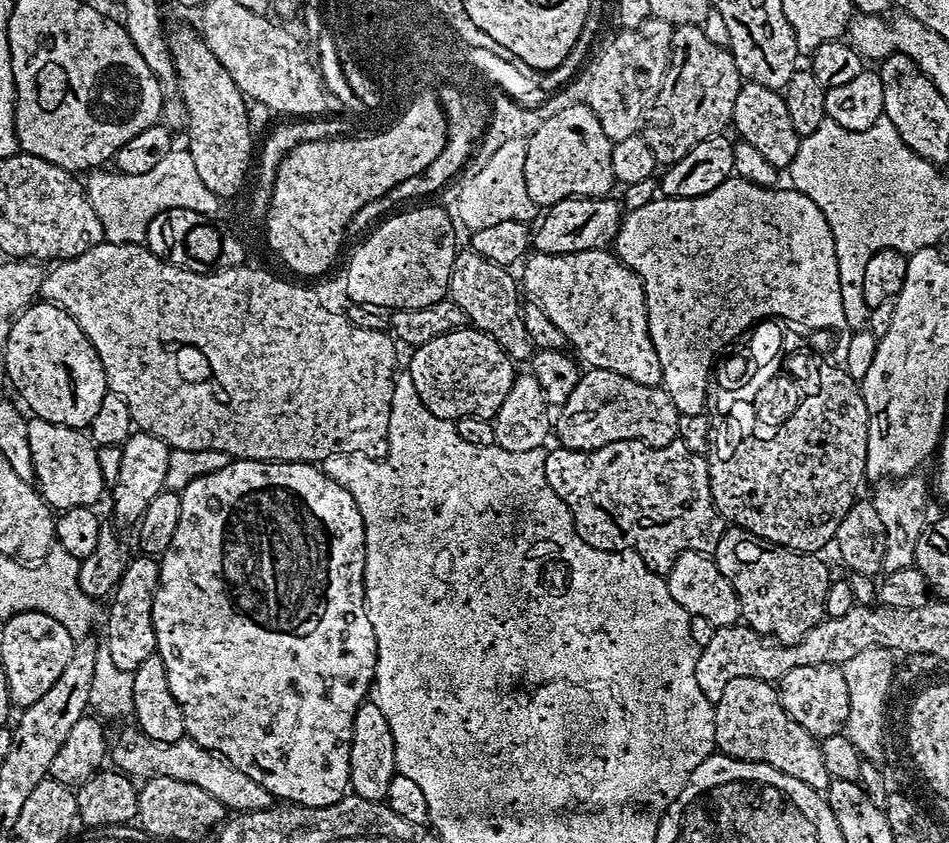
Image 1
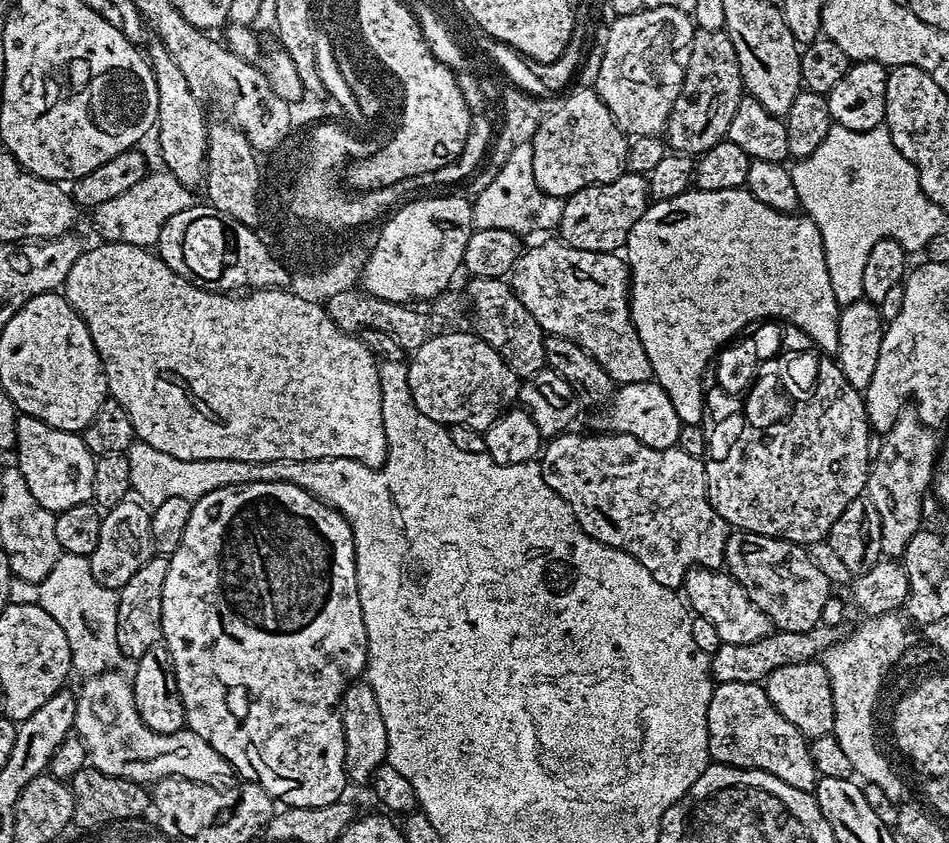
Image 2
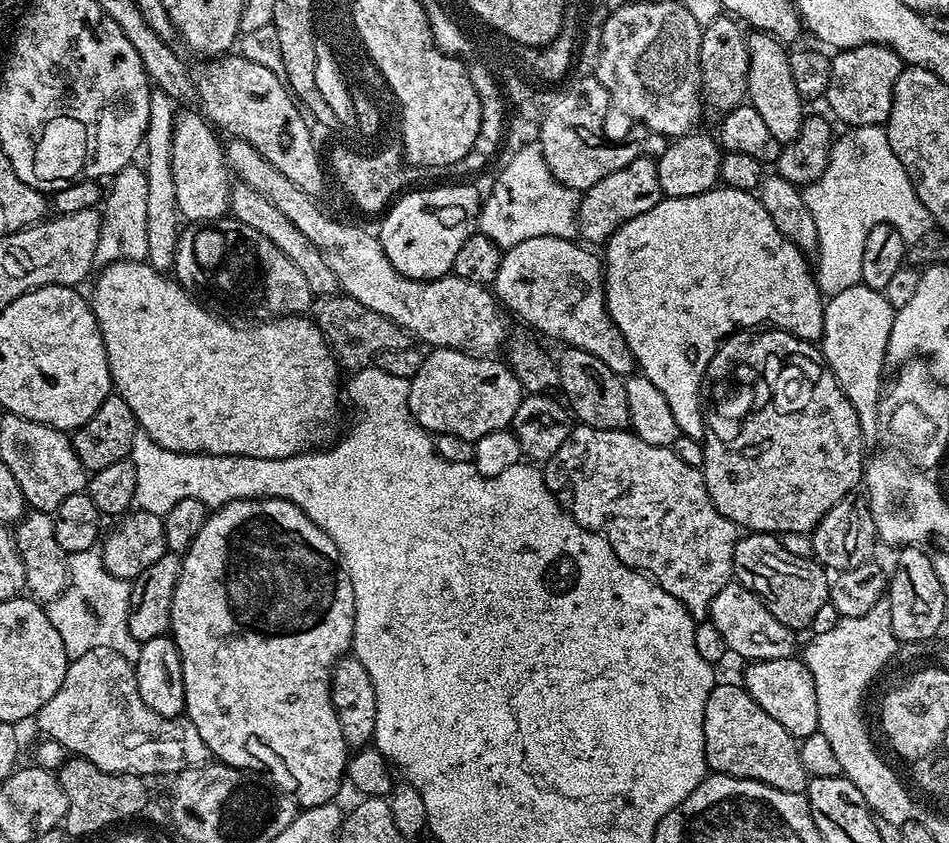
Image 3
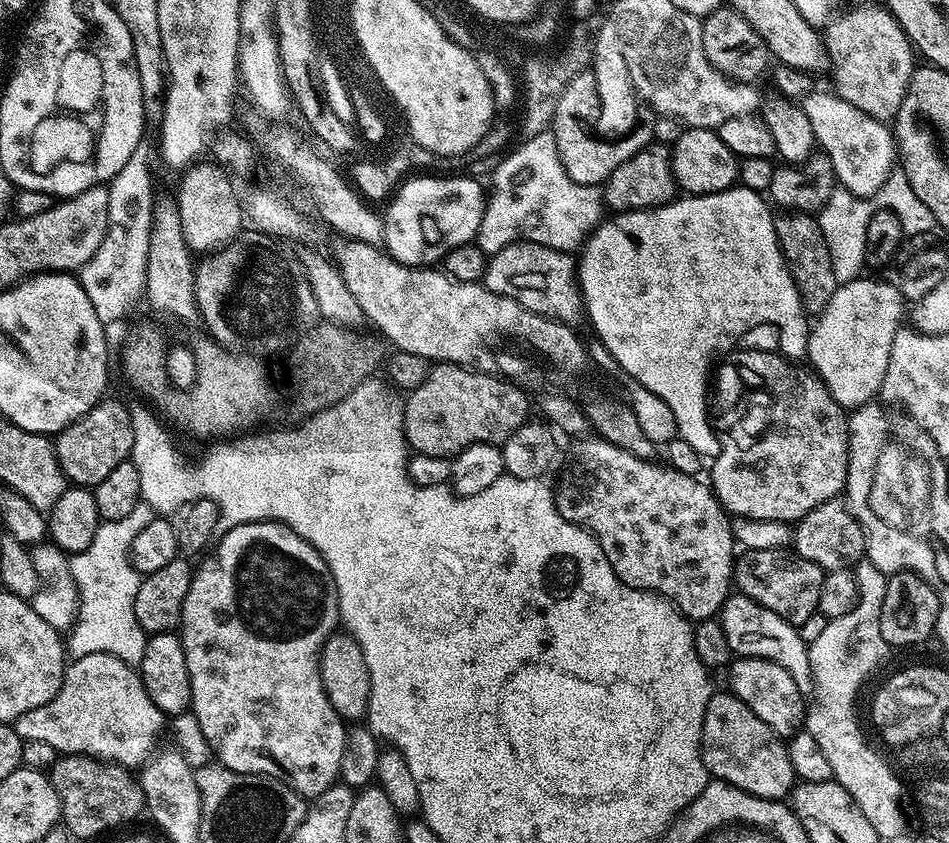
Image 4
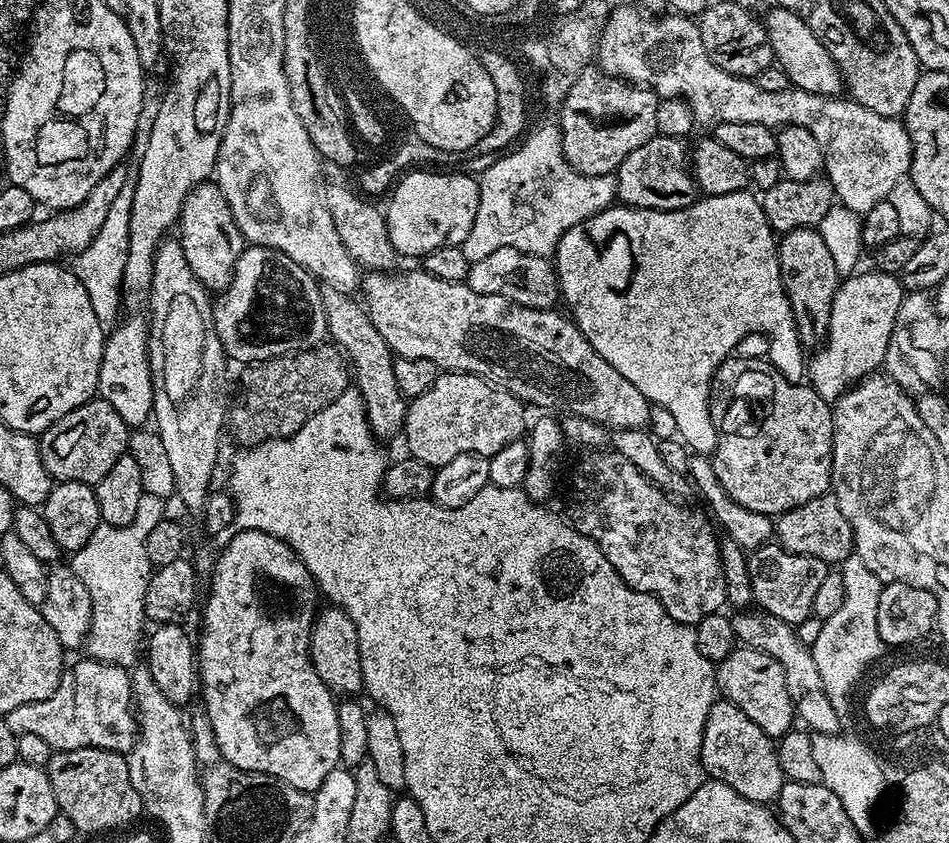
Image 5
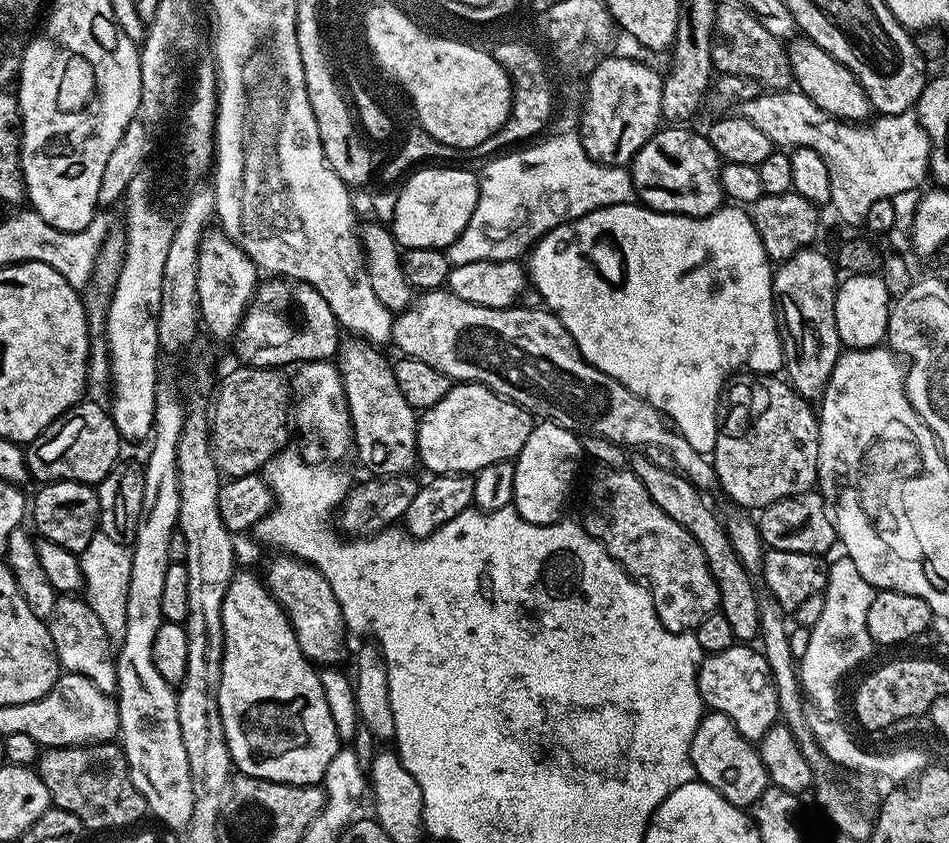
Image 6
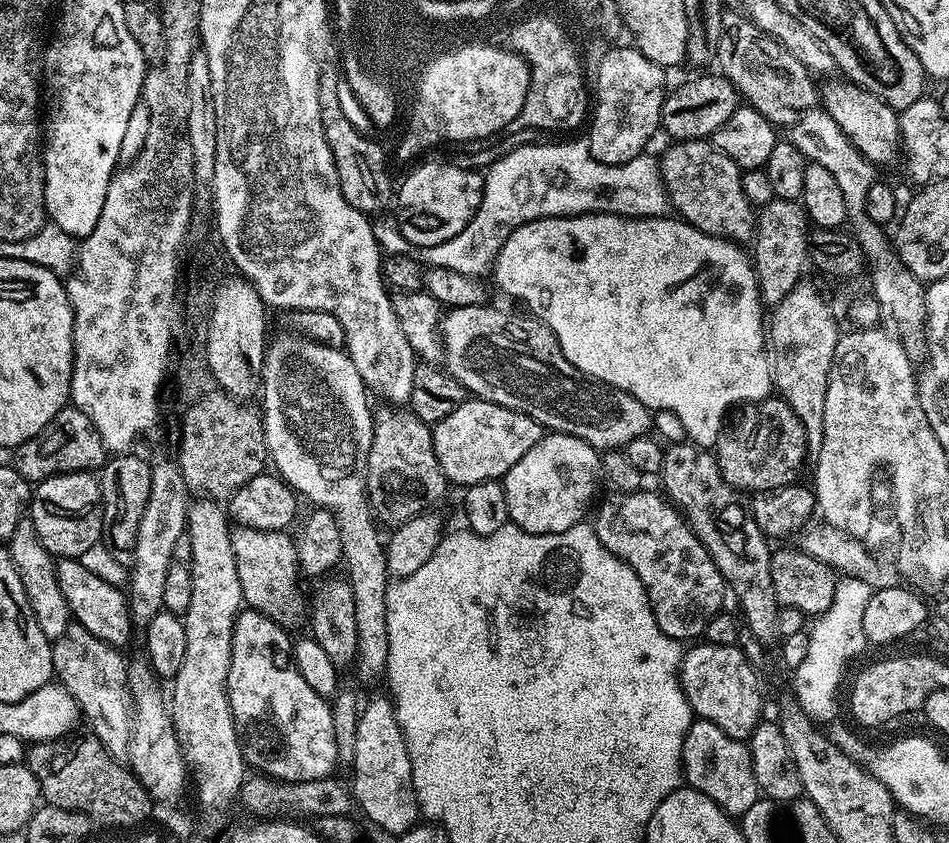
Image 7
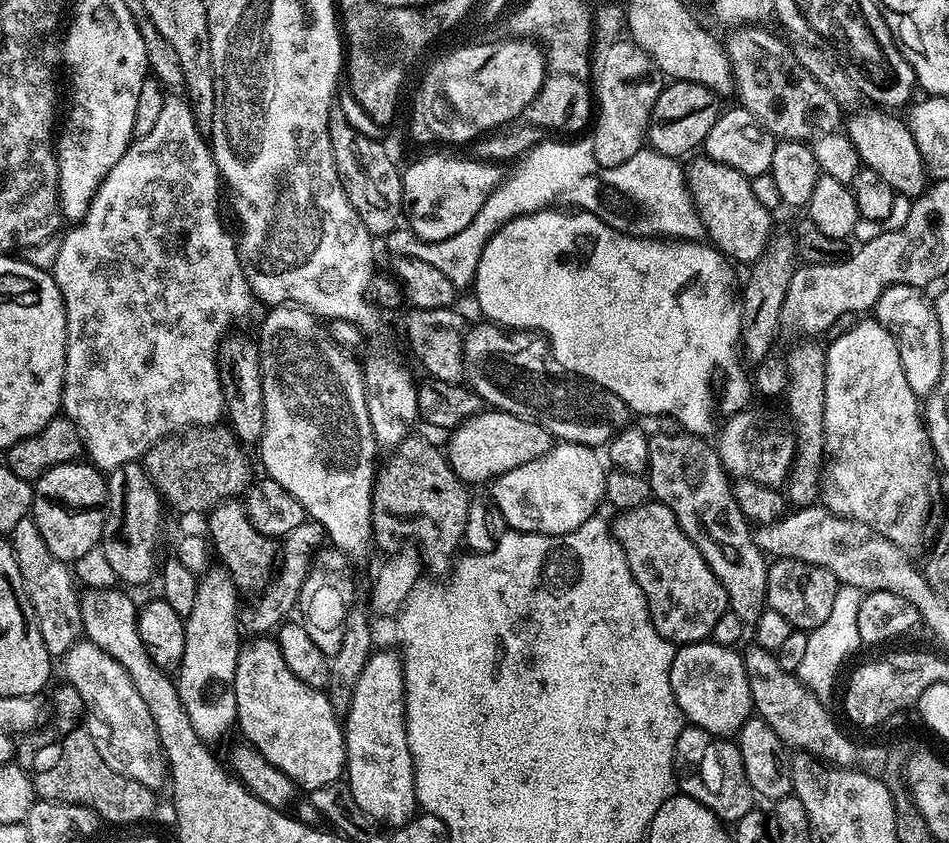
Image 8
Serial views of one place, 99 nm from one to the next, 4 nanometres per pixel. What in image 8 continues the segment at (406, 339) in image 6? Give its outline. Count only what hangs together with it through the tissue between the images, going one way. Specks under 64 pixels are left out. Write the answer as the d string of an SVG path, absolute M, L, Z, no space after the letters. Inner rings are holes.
M479 322L463 333L464 376L467 383L480 395L485 405L501 412L509 412L527 420L538 422L557 441L569 444L604 446L608 441L629 427L630 410L618 394L590 382L586 378L568 372L558 358L554 358L552 345L535 330L508 330L491 322Z

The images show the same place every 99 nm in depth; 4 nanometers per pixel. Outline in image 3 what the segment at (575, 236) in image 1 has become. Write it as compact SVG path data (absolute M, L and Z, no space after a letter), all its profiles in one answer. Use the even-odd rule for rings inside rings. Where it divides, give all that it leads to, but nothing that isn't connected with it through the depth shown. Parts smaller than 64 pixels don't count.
M643 154L637 156L633 164L622 166L622 170L606 174L602 182L594 182L594 186L583 189L580 197L580 213L576 219L579 239L589 240L584 241L589 245L603 245L626 221L638 218L638 214L646 214L646 210L654 210L654 206L658 206L663 196L662 186L658 186L655 159Z

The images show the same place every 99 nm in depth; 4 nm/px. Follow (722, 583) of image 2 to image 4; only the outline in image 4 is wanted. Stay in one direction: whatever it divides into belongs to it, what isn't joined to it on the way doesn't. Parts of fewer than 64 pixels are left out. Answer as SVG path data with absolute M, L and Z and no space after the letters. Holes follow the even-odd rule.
M743 594L729 595L721 606L718 619L722 630L726 630L726 639L730 642L730 650L737 657L753 656L774 662L782 666L798 682L798 690L805 694L812 692L812 671L808 657L808 645L800 636L797 625L788 624L774 610L766 610L758 602Z

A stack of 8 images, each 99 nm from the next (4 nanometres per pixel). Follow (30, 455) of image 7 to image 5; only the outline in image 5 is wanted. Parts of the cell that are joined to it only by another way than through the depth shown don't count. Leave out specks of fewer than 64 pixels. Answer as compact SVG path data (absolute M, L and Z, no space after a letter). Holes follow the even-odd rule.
M93 398L70 410L59 422L39 433L42 466L52 475L53 481L69 480L95 486L118 458L122 458L130 448L130 429L110 402Z

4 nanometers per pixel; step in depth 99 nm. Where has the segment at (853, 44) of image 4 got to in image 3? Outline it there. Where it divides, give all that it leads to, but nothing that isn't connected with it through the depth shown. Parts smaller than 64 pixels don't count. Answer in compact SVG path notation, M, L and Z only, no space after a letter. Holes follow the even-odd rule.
M863 44L857 48L845 48L831 57L830 86L826 105L841 120L852 128L887 125L890 106L894 98L894 82L902 61L898 53L886 44Z

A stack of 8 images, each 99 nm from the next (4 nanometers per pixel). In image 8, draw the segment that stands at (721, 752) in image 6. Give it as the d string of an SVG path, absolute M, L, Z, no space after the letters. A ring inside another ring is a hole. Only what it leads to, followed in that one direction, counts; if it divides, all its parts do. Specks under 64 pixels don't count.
M686 726L678 734L674 767L679 791L702 802L722 822L741 820L753 811L754 793L742 766L742 754L731 739L713 738L706 730Z

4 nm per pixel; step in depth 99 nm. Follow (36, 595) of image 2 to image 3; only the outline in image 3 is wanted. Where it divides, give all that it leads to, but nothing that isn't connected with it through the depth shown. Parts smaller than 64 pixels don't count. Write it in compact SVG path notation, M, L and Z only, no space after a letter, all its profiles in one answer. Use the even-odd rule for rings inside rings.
M99 547L71 553L68 588L46 608L50 622L54 622L54 630L62 634L62 646L66 646L69 661L82 658L82 654L90 654L90 650L105 648L135 662L141 641L132 637L128 625L131 593L129 581L114 578L114 574L106 570Z

